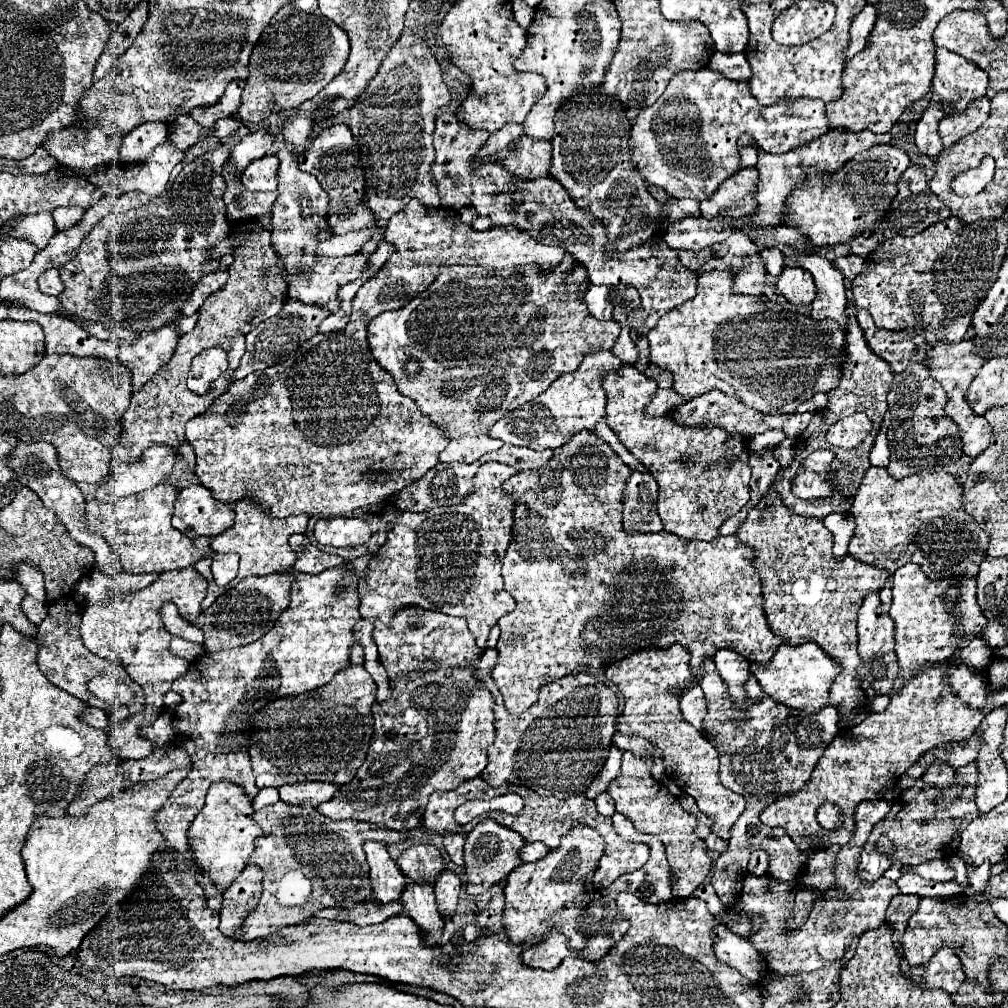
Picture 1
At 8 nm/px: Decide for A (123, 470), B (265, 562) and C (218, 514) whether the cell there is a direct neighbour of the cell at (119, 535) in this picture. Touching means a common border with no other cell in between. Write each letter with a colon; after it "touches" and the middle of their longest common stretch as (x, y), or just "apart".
A: touches (148, 488)
B: touches (225, 552)
C: touches (182, 530)

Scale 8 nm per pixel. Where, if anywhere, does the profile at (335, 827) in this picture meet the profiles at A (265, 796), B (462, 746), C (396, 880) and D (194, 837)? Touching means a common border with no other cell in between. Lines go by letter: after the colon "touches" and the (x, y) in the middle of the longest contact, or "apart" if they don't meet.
A: touches (267, 805)
B: touches (358, 820)
C: touches (367, 861)
D: touches (257, 837)

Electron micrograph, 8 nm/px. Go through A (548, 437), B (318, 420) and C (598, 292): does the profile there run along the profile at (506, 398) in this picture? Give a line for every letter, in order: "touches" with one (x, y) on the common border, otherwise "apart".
A: touches (556, 379)
B: touches (404, 393)
C: touches (591, 313)

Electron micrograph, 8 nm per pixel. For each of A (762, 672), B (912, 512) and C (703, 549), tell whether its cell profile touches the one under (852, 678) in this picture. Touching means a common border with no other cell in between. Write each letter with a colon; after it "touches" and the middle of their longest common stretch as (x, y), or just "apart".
A: touches (826, 655)
B: touches (870, 564)
C: touches (761, 588)

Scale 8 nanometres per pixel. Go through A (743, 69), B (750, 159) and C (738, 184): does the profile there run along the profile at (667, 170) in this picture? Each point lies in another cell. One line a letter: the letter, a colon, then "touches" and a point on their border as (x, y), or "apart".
A: touches (724, 76)
B: touches (740, 157)
C: touches (720, 184)

